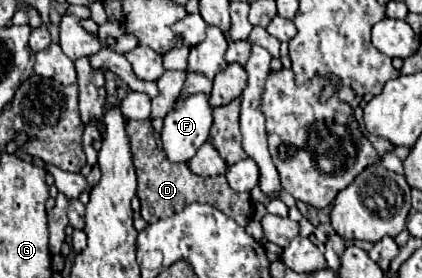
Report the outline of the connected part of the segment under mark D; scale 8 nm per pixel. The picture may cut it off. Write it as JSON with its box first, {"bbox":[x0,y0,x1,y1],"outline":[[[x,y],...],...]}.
{"bbox":[126,120,252,226],"outline":[[[128,120],[126,122],[126,134],[130,138],[130,150],[132,150],[132,160],[138,176],[138,198],[142,202],[142,218],[152,224],[158,222],[160,218],[172,216],[174,212],[182,210],[186,204],[192,202],[206,202],[226,216],[234,218],[240,226],[246,226],[252,214],[252,200],[250,192],[232,192],[228,186],[226,174],[212,176],[212,178],[202,178],[194,172],[190,172],[186,162],[170,162],[166,158],[166,152],[160,142],[160,134],[152,128],[150,120]]]}

